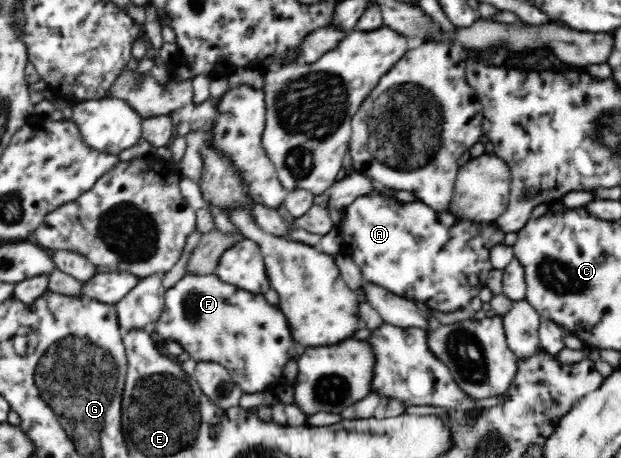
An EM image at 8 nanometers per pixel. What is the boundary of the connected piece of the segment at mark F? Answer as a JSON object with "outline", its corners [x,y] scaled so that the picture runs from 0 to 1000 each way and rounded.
{"outline":[[[301,590],[290,611],[267,631],[264,677],[243,721],[266,742],[279,742],[290,751],[293,762],[303,769],[304,782],[317,793],[343,790],[357,797],[395,860],[424,856],[425,847],[451,830],[464,790],[477,788],[490,771],[477,766],[478,747],[467,725],[464,699],[444,664],[438,668],[424,642],[412,642],[361,616],[346,594],[319,598]]]}

